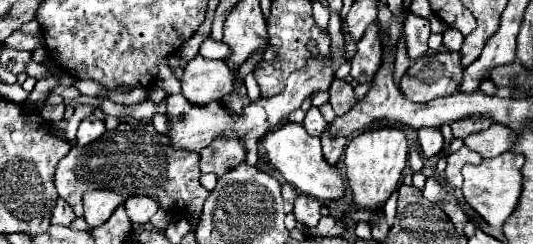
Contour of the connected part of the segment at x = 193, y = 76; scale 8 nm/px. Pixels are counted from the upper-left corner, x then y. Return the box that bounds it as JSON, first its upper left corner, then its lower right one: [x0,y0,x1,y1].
[182,55,234,105]

